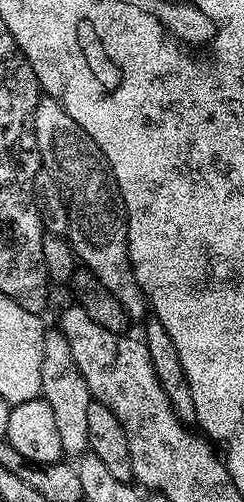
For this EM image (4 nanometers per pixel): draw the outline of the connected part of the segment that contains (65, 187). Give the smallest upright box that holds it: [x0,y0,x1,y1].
[34,95,149,321]

